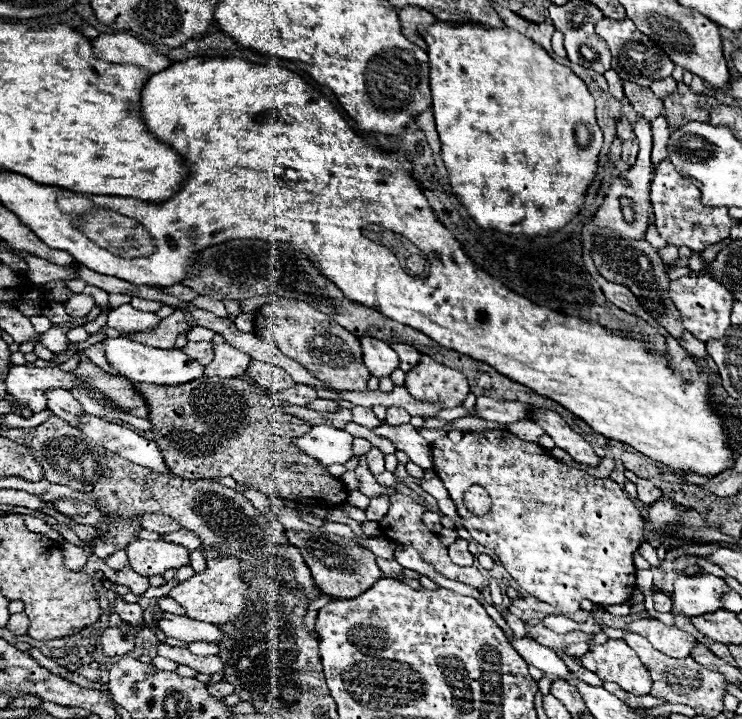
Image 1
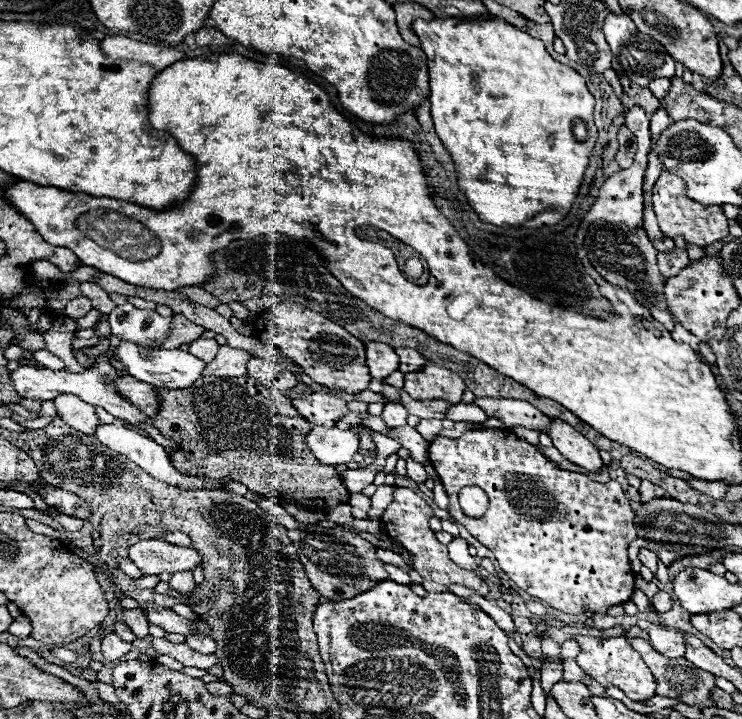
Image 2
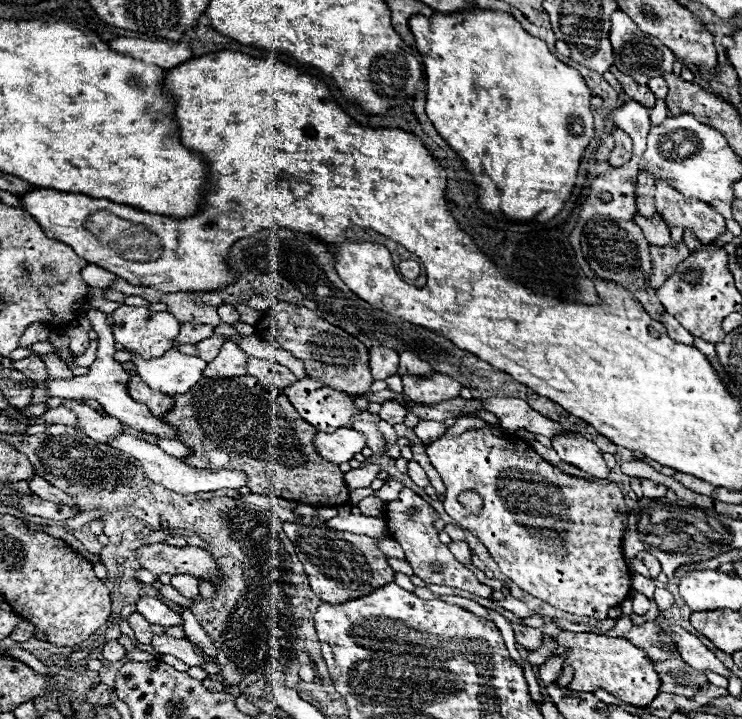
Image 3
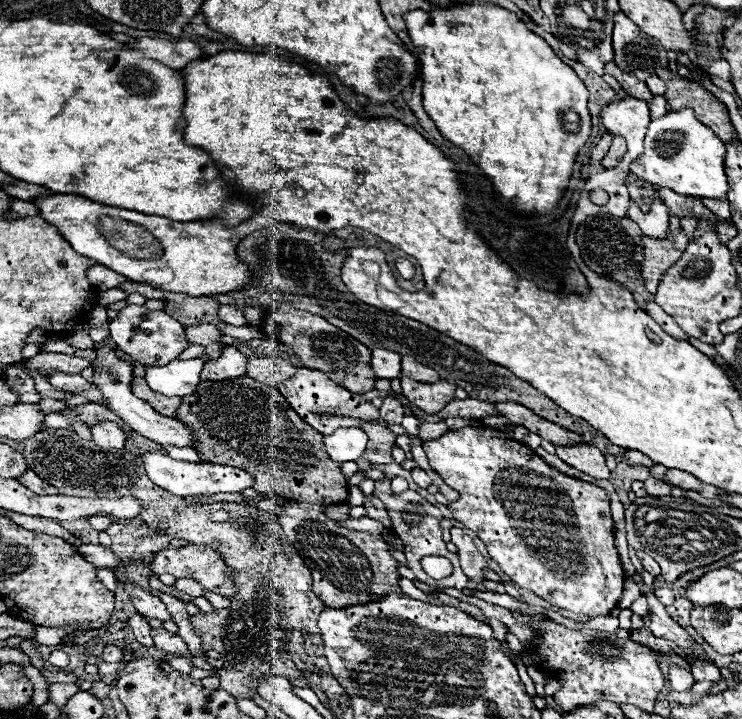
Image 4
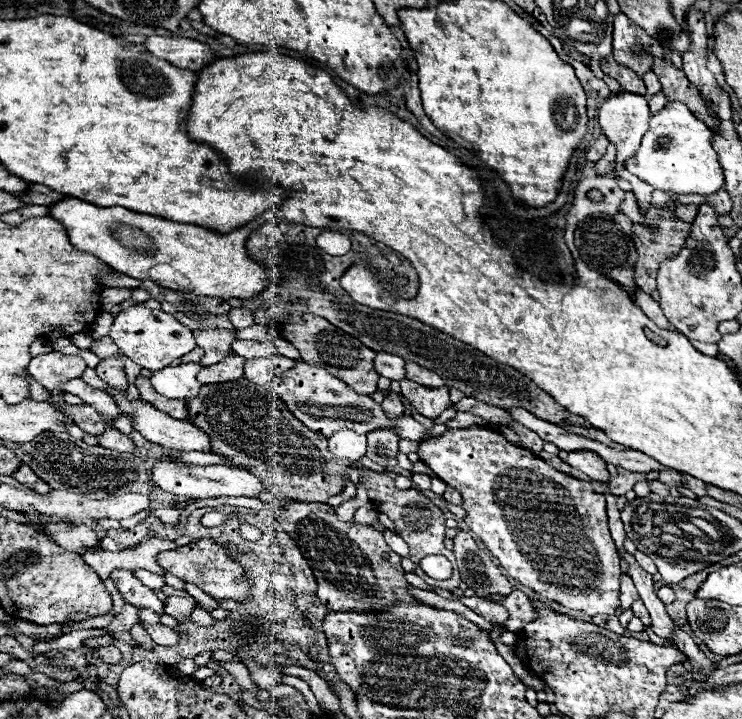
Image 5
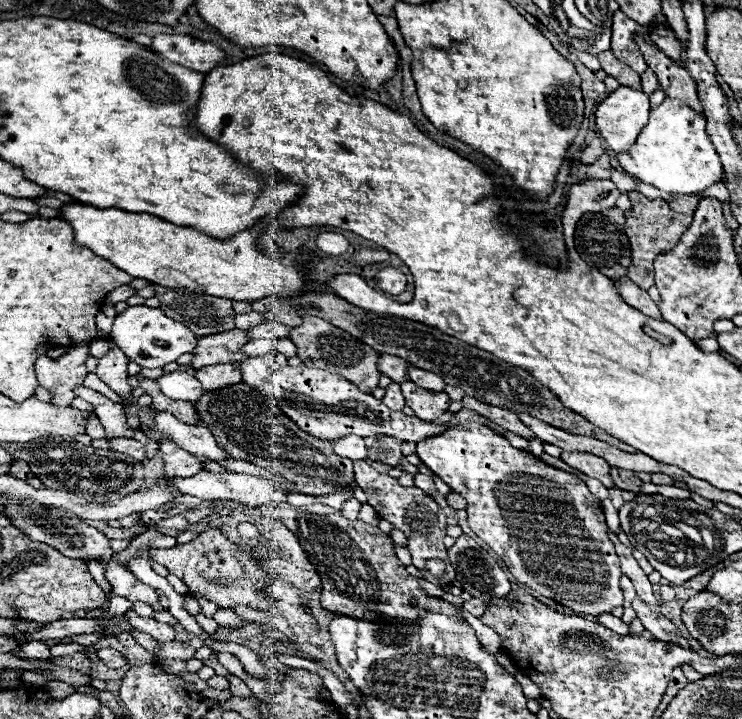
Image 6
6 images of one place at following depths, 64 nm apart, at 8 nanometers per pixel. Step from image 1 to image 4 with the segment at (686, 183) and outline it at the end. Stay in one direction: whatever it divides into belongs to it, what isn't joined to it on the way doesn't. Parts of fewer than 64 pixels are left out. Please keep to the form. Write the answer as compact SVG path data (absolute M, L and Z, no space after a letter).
M658 188L658 194L662 196L664 204L668 206L668 210L670 210L672 214L676 214L676 216L694 214L696 218L706 216L706 218L710 220L710 224L712 224L712 226L716 226L716 224L718 224L718 218L716 218L712 212L708 212L708 210L706 210L698 200L688 198L688 196L680 196L680 194L676 194L676 192L668 190L668 188Z

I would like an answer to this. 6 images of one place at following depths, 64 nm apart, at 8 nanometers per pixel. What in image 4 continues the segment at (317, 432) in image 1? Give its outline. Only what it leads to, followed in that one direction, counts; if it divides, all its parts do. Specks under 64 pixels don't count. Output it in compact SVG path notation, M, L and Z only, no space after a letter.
M338 428L330 436L324 436L324 448L336 462L358 460L366 450L366 434L360 428Z

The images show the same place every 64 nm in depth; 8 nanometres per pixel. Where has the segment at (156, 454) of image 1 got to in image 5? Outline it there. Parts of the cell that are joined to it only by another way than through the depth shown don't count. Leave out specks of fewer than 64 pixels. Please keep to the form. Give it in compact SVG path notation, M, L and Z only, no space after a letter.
M168 460L156 462L152 470L152 480L170 494L186 496L192 500L204 500L204 498L222 498L222 496L248 496L258 498L262 492L270 492L262 480L248 470L236 470L226 466L190 466L190 468L178 468Z

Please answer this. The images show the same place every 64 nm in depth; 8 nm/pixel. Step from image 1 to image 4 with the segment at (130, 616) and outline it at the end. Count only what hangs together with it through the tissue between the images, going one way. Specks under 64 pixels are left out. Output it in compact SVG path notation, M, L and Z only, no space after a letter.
M140 614L134 616L134 618L130 620L130 628L132 628L136 640L138 640L142 646L146 646L146 648L152 648L152 646L154 646L152 636L150 636L150 626L146 624L146 618L142 618Z

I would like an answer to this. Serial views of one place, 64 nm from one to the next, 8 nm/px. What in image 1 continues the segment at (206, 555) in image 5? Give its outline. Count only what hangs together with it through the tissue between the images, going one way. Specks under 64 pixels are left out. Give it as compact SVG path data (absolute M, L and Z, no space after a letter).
M134 540L128 548L126 548L130 566L134 572L142 574L142 576L156 576L156 574L164 574L166 570L178 570L182 566L190 564L190 550L186 550L184 546L166 542L166 540Z

